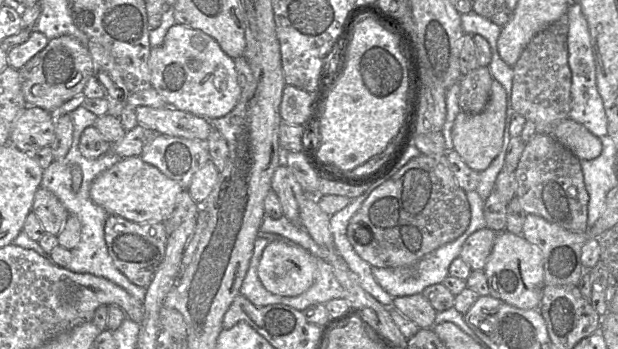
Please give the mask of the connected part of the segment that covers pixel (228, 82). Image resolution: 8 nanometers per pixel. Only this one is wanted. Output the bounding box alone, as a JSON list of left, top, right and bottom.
[148,24,241,119]

